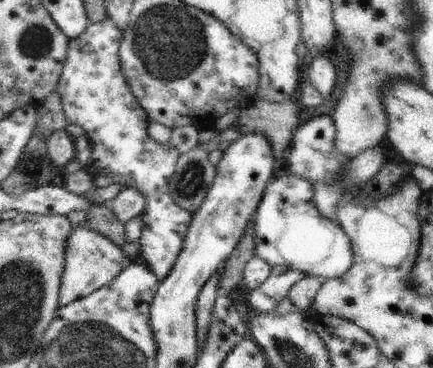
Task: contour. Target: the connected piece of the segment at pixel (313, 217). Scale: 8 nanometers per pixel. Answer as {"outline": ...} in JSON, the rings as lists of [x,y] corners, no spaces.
{"outline":[[[282,171],[265,188],[263,197],[252,217],[255,223],[255,256],[262,257],[271,266],[291,267],[307,276],[322,276],[324,280],[341,277],[353,261],[350,239],[336,220],[327,219],[317,209],[314,186],[302,177]]]}

